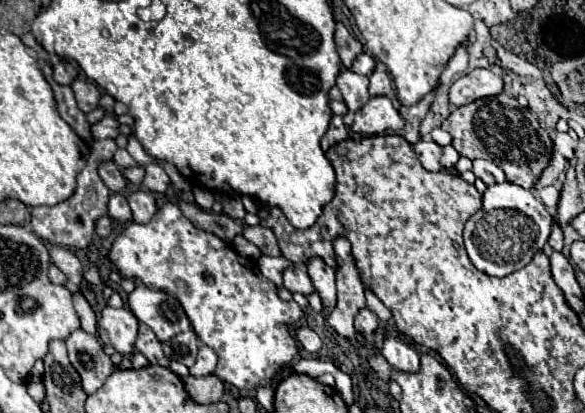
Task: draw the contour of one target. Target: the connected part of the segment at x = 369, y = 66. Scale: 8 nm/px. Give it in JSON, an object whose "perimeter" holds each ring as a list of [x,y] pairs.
{"perimeter":[[[365,52],[359,54],[359,56],[355,58],[353,66],[351,66],[353,72],[357,72],[357,74],[365,74],[365,76],[371,76],[373,68],[375,68],[375,58],[369,56],[369,54],[365,54]]]}

